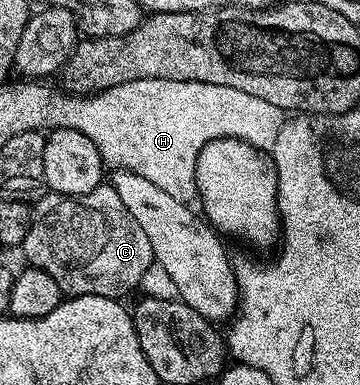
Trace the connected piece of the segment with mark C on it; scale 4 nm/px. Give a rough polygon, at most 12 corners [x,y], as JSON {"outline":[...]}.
{"outline":[[110,184],[45,193],[24,262],[61,295],[123,299],[154,266]]}

